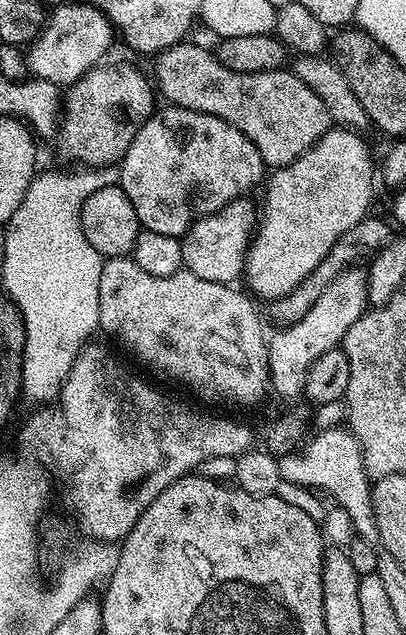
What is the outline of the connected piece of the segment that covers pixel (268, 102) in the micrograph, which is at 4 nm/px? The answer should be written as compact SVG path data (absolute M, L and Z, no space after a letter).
M186 40L167 48L163 53L156 55L152 77L159 87L159 94L166 99L166 103L182 106L195 112L203 112L211 116L219 116L231 128L239 128L255 148L259 148L259 156L266 167L280 168L291 164L307 148L311 148L331 128L331 119L323 100L295 76L292 69L268 70L267 72L231 72L223 64L219 64L216 53L212 49L196 46L191 40Z

